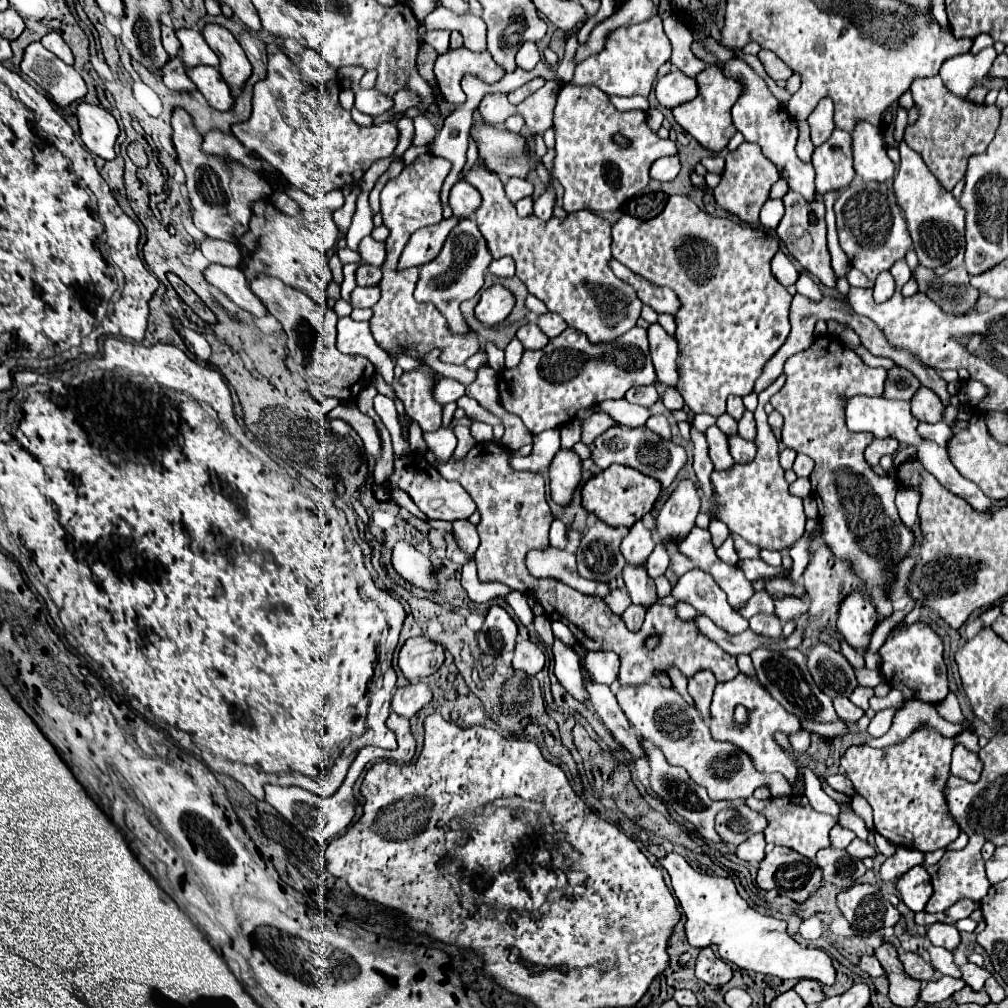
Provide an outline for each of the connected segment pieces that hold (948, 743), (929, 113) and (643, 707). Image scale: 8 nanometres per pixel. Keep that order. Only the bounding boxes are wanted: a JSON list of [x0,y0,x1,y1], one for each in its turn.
[[840,727,978,853],[904,75,1000,191],[616,683,792,801]]

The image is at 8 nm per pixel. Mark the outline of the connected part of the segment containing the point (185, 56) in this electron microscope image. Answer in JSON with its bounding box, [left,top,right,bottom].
[176,29,218,67]

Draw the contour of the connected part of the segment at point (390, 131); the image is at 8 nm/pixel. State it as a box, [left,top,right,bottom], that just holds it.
[232,53,398,199]

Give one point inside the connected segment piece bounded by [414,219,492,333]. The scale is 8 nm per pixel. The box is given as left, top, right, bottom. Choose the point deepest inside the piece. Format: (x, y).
(457, 274)

